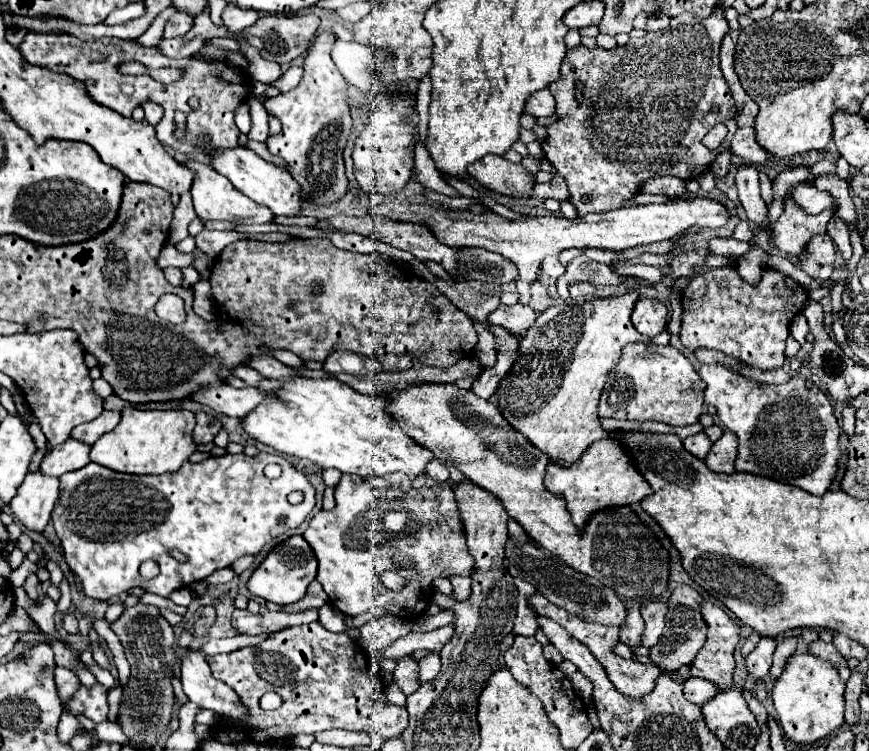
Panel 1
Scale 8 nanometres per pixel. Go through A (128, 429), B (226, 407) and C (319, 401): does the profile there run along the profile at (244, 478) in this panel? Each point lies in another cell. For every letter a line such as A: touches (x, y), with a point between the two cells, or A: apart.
A: touches (136, 473)
B: apart
C: touches (282, 455)

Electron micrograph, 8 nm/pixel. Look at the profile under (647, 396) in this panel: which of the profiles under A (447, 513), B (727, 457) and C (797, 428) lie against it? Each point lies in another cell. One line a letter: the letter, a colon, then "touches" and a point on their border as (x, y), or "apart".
A: apart
B: apart
C: touches (705, 386)

